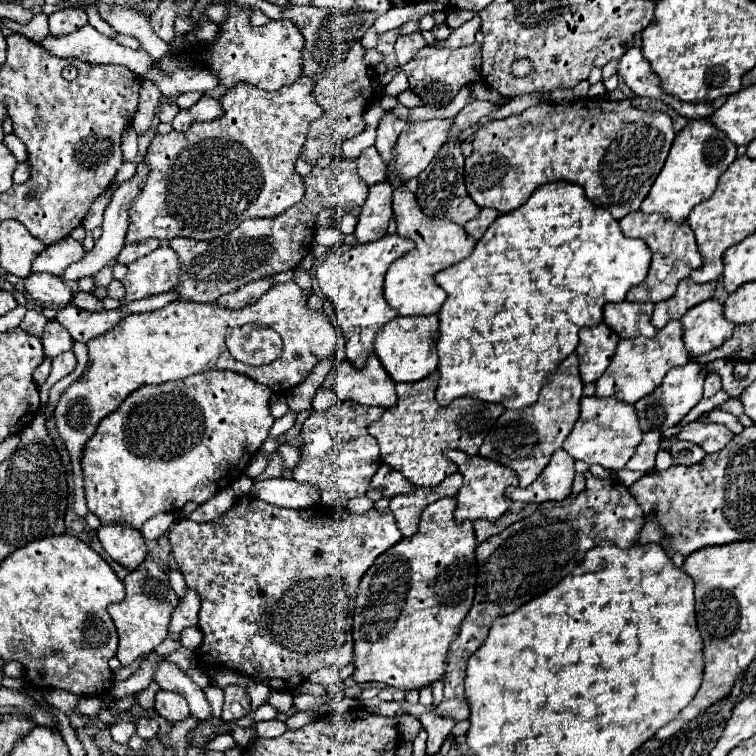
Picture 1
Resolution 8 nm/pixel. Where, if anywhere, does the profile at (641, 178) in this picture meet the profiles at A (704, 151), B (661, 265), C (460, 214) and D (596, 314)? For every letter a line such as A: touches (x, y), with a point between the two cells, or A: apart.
A: touches (660, 171)
B: touches (628, 214)
C: touches (465, 186)
D: touches (572, 183)

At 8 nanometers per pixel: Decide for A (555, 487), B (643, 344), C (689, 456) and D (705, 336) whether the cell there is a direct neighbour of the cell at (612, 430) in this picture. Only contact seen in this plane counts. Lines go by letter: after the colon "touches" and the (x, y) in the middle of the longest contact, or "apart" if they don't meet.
A: touches (568, 454)
B: touches (615, 398)
C: apart
D: apart

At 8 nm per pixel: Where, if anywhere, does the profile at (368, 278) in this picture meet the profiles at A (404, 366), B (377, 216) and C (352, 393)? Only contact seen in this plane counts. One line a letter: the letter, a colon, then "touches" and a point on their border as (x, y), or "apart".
A: touches (380, 330)
B: touches (372, 240)
C: touches (359, 367)

